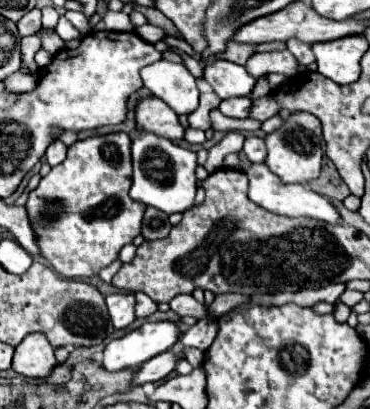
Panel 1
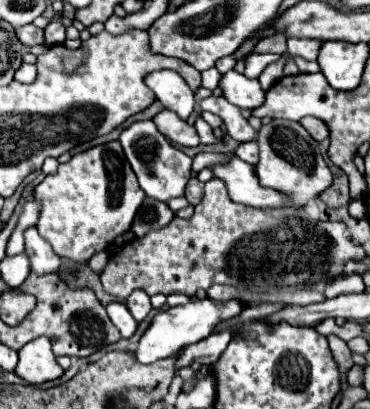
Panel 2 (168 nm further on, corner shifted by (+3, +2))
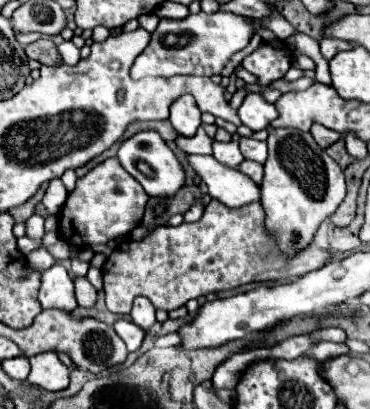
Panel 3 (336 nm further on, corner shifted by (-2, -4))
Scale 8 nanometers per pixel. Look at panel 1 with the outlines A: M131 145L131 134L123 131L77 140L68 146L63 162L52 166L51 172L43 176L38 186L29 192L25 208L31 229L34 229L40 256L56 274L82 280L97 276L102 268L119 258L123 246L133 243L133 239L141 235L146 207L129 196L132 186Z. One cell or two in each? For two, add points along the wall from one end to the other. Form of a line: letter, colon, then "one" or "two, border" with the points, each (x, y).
A: one

